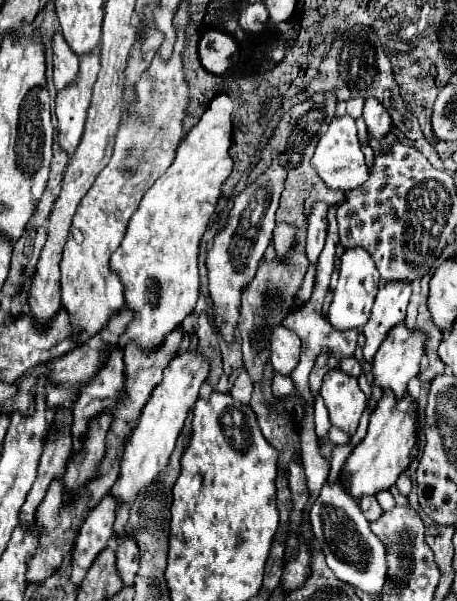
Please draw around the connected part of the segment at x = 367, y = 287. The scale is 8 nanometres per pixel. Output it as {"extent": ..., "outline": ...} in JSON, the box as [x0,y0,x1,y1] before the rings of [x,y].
{"extent":[328,248,380,330],"outline":[[[346,248],[340,260],[342,260],[342,268],[340,268],[338,284],[334,288],[328,320],[338,330],[350,330],[350,328],[356,330],[356,328],[364,326],[366,320],[370,318],[370,310],[372,310],[372,304],[374,304],[374,298],[378,292],[380,274],[378,274],[378,268],[376,268],[370,252],[364,248]]]}

